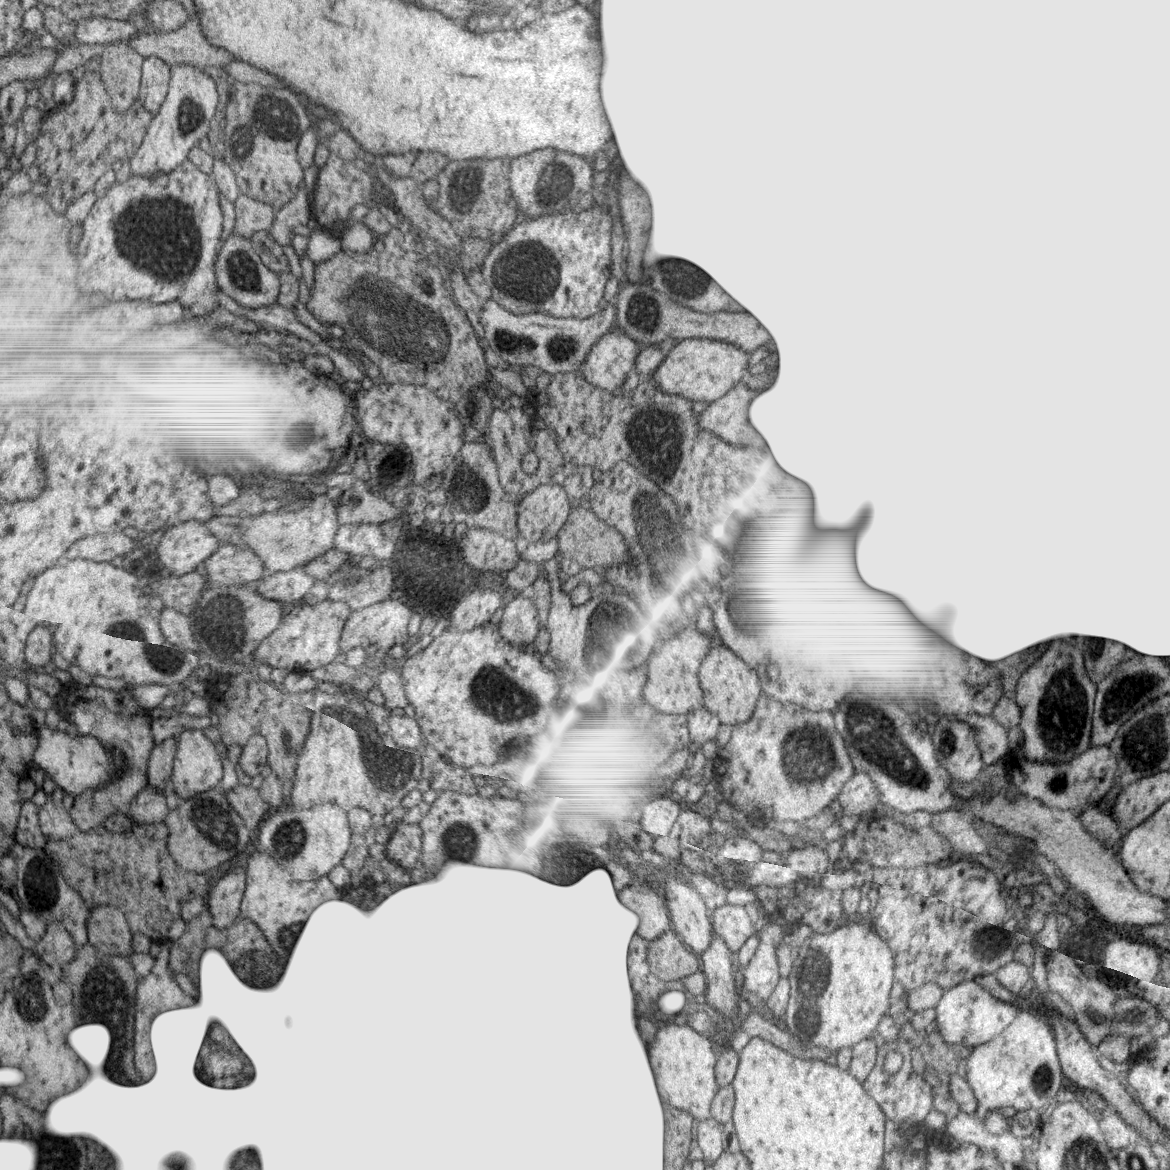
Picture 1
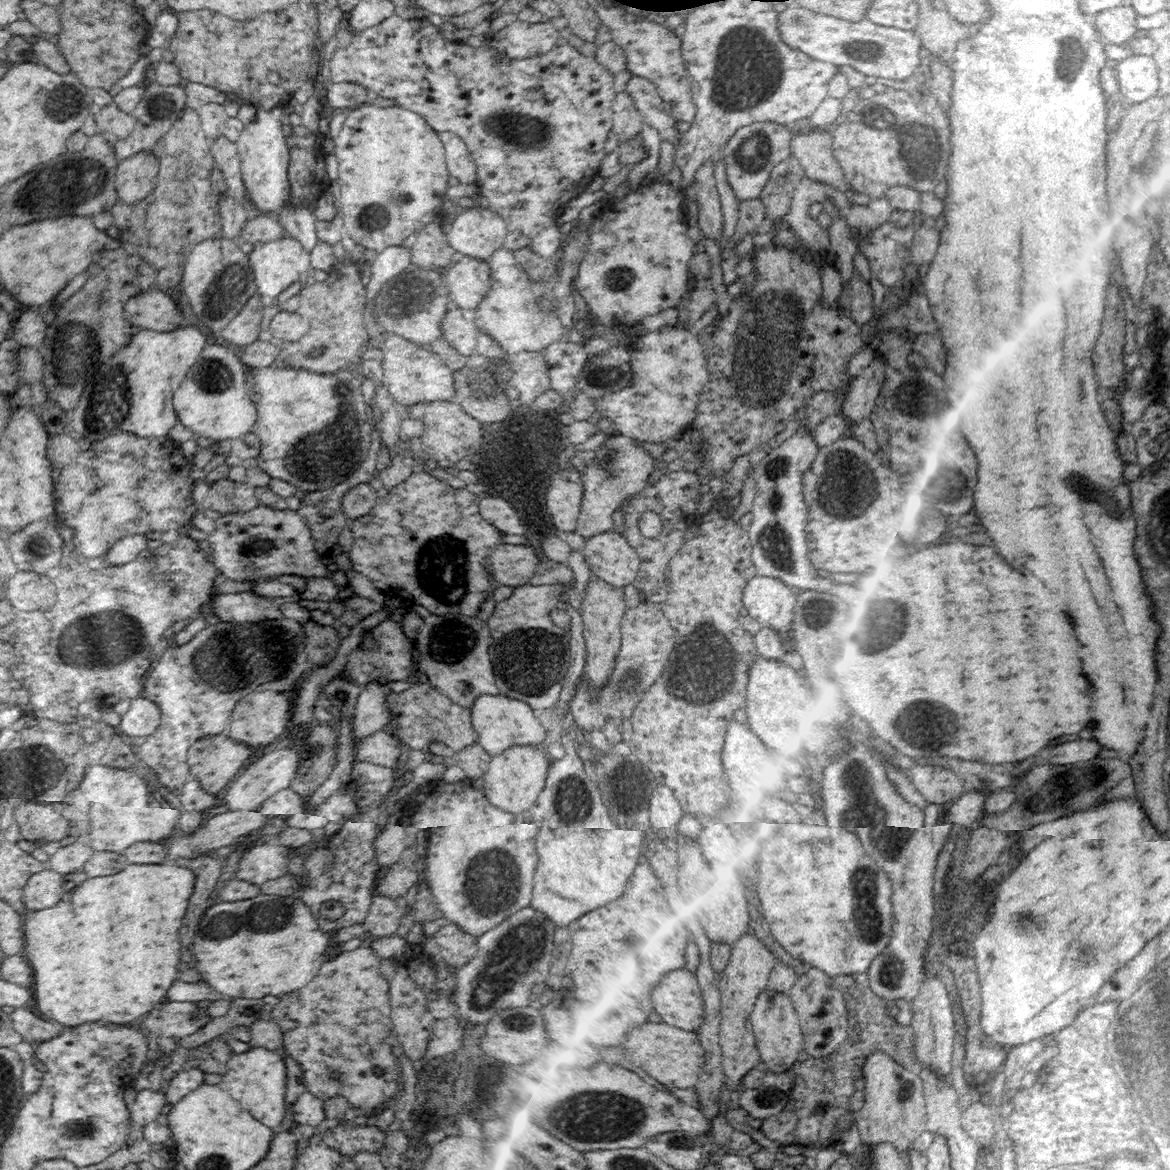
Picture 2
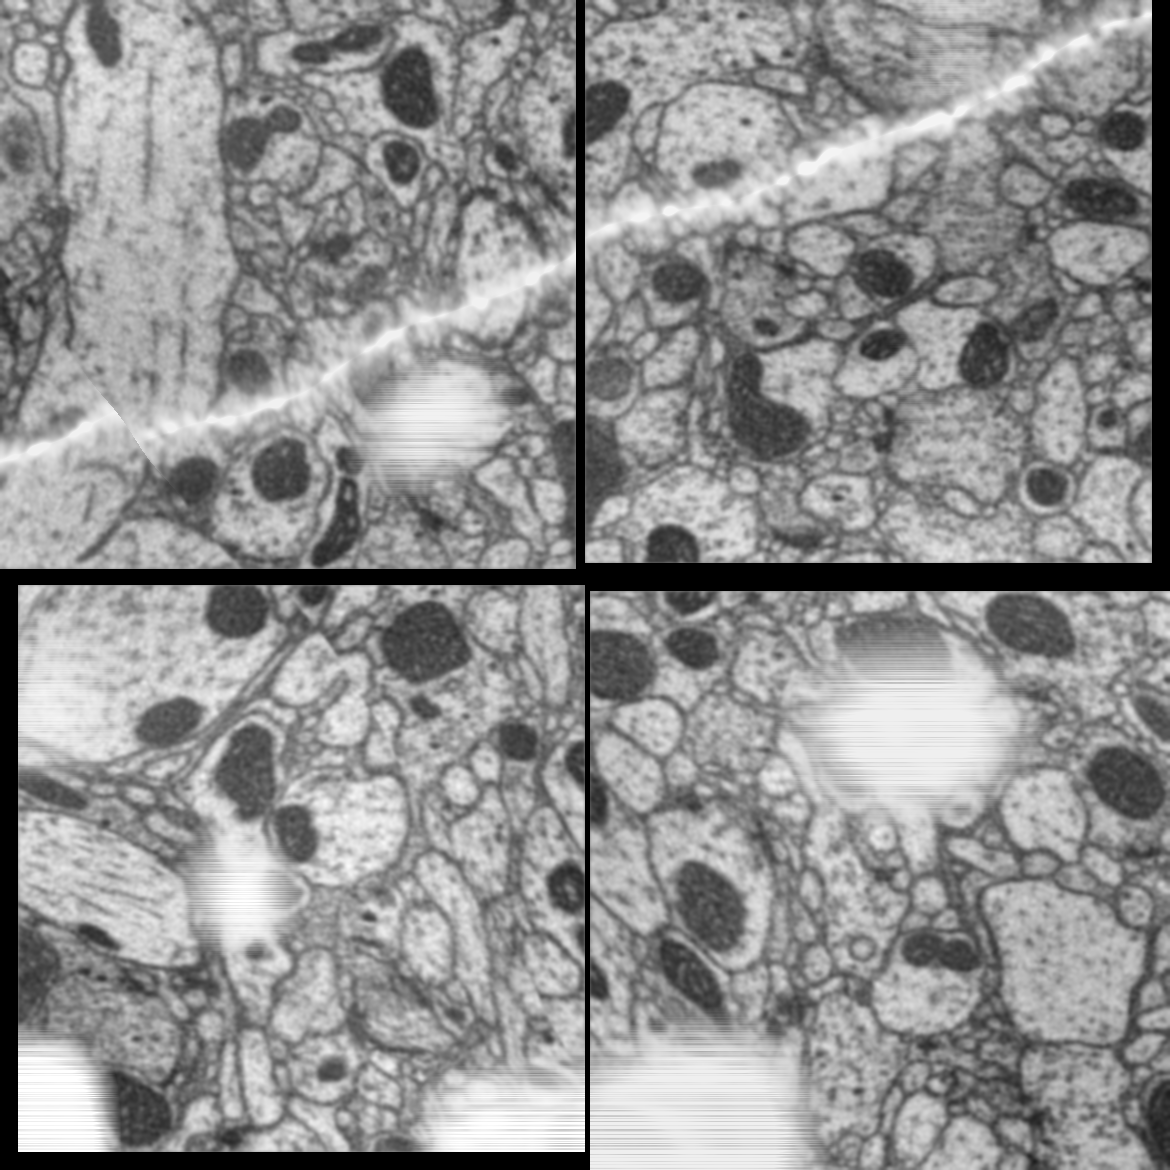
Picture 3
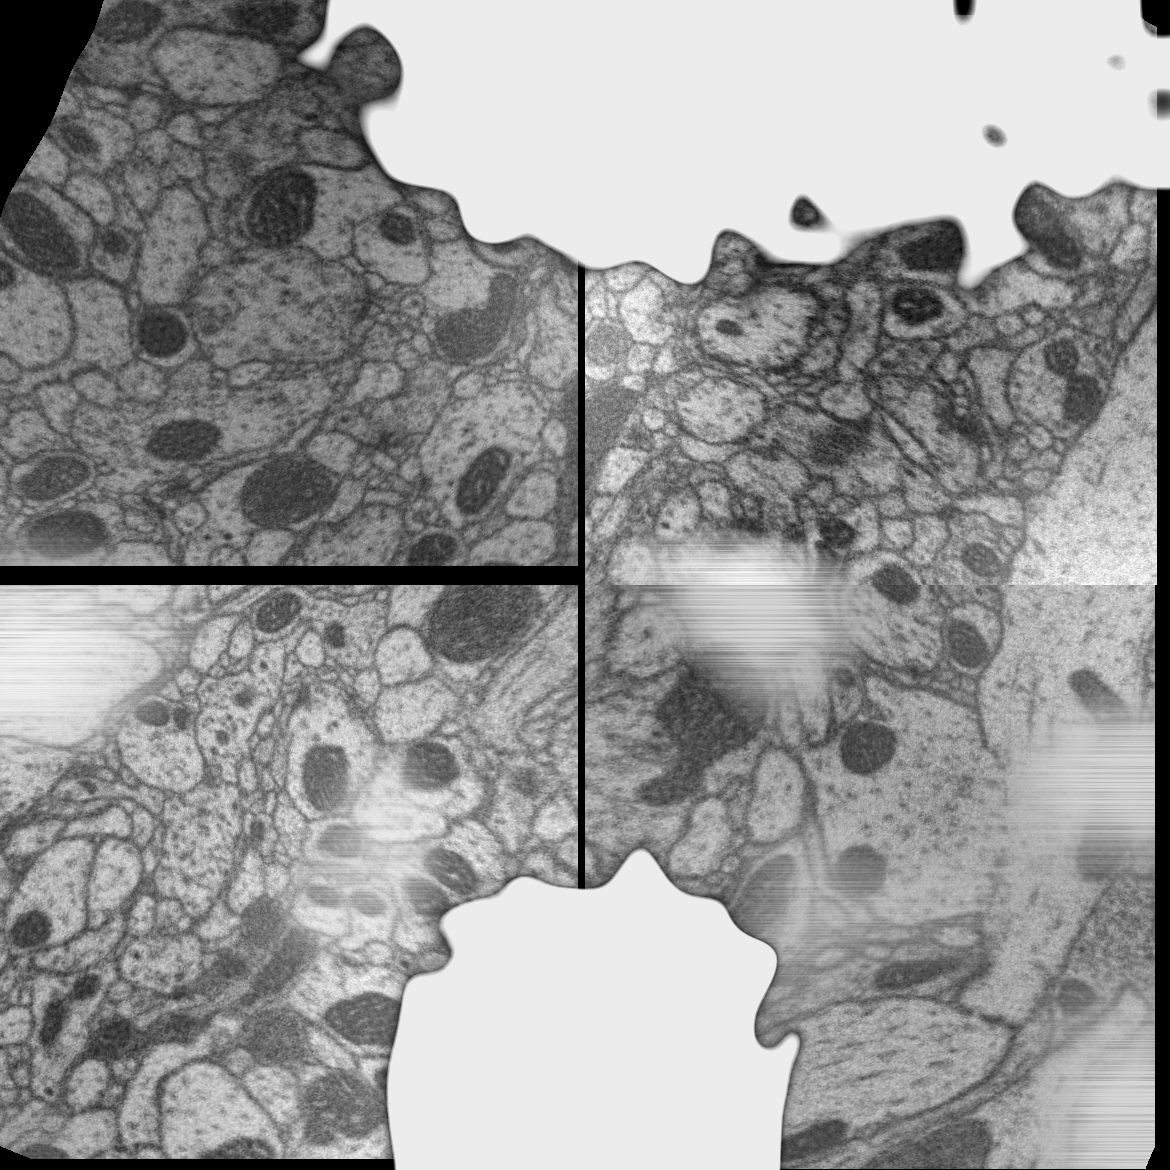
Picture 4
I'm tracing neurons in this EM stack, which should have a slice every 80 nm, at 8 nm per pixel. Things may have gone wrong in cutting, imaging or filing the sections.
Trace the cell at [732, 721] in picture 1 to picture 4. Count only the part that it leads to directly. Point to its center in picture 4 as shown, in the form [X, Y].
[401, 715]

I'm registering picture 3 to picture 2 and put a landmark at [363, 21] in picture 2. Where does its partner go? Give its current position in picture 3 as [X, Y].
[751, 2]

